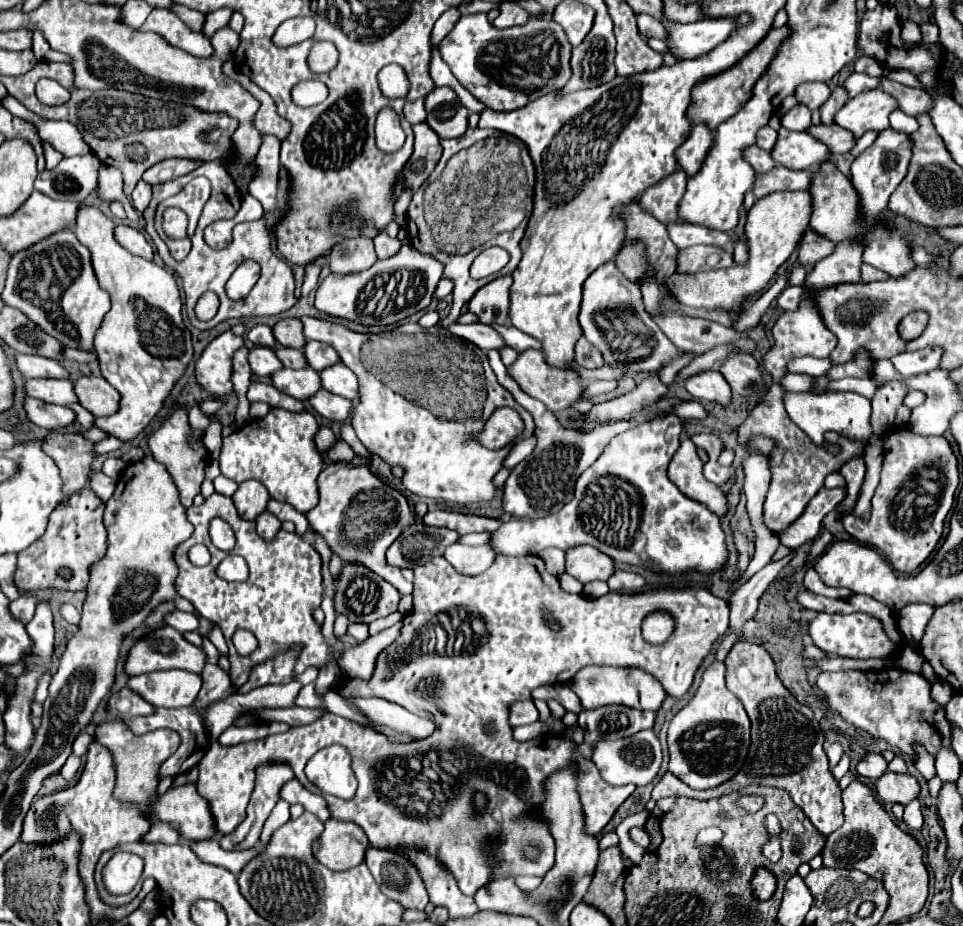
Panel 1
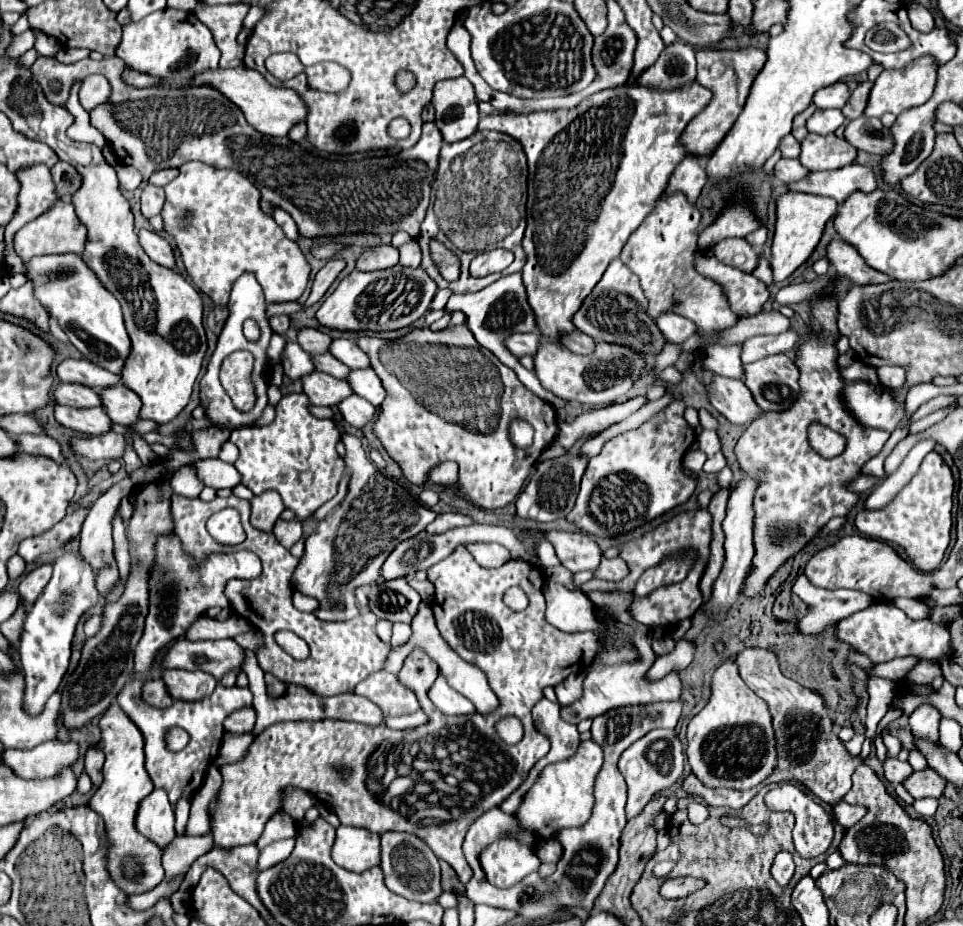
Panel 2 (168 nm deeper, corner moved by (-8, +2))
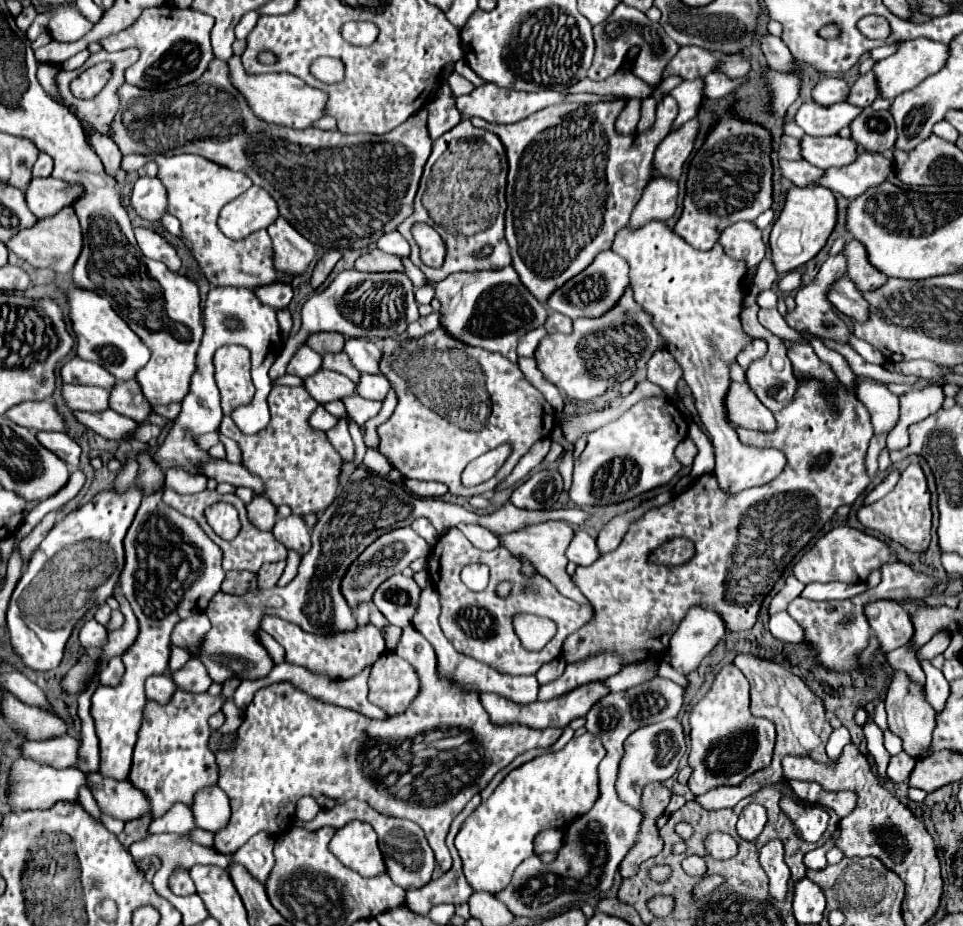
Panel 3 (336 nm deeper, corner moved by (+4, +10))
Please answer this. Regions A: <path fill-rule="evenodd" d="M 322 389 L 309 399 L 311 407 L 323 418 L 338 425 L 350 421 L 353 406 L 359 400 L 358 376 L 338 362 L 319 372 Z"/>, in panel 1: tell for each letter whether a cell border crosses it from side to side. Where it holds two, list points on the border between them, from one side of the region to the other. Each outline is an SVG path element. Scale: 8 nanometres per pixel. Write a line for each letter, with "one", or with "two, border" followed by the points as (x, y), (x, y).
A: two, border (322, 388), (339, 394), (353, 403)

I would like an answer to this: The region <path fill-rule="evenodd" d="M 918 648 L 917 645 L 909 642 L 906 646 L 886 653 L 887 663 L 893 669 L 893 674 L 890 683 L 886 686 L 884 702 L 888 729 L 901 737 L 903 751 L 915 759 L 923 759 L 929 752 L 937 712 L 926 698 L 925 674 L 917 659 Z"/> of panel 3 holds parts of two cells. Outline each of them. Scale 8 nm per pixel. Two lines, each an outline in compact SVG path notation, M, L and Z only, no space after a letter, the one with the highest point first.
M909 642L906 646L887 652L887 663L893 670L901 670L909 674L915 682L924 683L925 674L917 659L918 648L917 645L913 645Z
M893 670L891 681L886 687L884 702L888 729L901 737L905 753L915 759L925 758L929 752L937 712L926 698L924 683L915 682L906 672Z

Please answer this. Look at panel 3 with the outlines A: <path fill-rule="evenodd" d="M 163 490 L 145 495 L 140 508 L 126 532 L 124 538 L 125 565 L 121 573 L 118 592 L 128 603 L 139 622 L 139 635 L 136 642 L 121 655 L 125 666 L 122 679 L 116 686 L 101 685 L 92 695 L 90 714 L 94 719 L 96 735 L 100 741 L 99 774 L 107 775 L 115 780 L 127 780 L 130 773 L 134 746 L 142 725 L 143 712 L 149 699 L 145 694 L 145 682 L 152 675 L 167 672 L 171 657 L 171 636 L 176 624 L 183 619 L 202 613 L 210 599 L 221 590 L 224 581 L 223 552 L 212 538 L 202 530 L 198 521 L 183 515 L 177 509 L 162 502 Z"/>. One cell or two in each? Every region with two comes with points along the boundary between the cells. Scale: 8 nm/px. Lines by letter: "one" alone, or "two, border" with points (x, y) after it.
A: one

